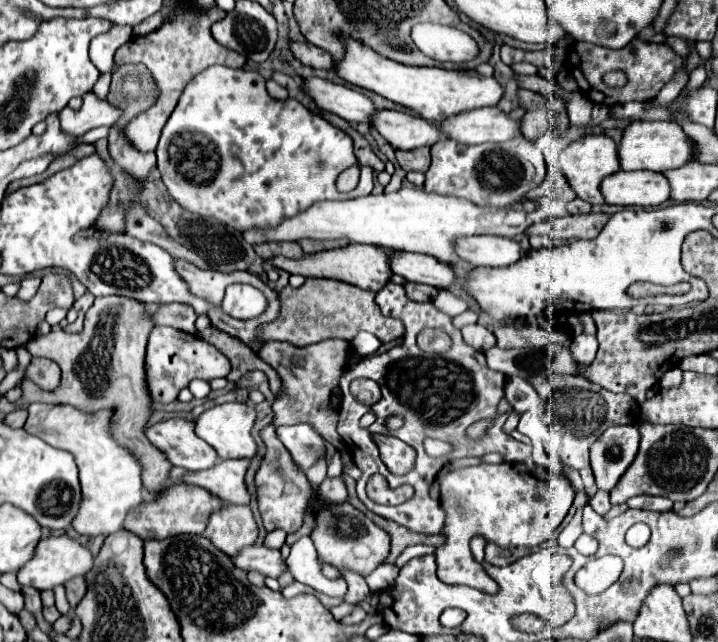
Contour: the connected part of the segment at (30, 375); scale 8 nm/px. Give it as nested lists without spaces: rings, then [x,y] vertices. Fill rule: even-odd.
[[[34,358],[26,368],[26,378],[36,382],[42,390],[54,390],[60,384],[60,368],[48,358]]]

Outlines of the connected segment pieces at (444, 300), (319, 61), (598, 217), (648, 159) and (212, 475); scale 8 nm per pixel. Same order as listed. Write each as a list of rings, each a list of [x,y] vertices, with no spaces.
[[[440,290],[440,292],[438,292],[438,296],[436,296],[436,300],[434,300],[434,306],[436,306],[440,312],[448,314],[450,318],[462,314],[462,312],[468,308],[464,300],[452,296],[452,294],[446,292],[446,290]]]
[[[290,42],[290,52],[304,66],[326,68],[326,70],[330,70],[334,66],[334,60],[328,56],[328,52],[324,52],[322,48],[316,48],[316,46],[308,44],[308,42]]]
[[[580,214],[580,216],[564,216],[552,220],[552,238],[562,238],[562,240],[576,240],[576,238],[594,238],[600,234],[600,230],[606,226],[610,220],[610,214]]]
[[[632,122],[624,128],[622,140],[618,142],[618,160],[622,170],[664,172],[692,160],[692,142],[674,122]]]
[[[222,460],[208,470],[186,472],[180,482],[194,484],[218,496],[224,504],[248,504],[250,496],[244,486],[248,460]]]

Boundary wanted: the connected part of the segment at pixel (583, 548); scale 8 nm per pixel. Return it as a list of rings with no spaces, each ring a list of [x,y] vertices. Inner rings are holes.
[[[585,533],[578,538],[578,542],[574,544],[574,548],[580,550],[584,556],[592,556],[598,550],[598,543],[594,537]]]

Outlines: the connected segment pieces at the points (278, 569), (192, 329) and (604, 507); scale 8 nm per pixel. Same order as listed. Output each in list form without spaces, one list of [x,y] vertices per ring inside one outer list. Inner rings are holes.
[[[250,546],[250,548],[242,548],[238,554],[234,554],[230,558],[234,562],[236,568],[242,568],[246,572],[256,570],[264,576],[272,576],[278,578],[282,572],[286,572],[286,562],[282,560],[278,550],[270,550],[266,546]]]
[[[166,304],[162,310],[152,314],[156,324],[174,326],[176,330],[184,330],[188,334],[196,334],[196,312],[186,304]]]
[[[598,490],[596,494],[594,494],[594,498],[590,500],[590,506],[600,514],[600,516],[604,516],[608,510],[610,510],[610,498],[608,498],[608,492],[604,492],[604,490]]]

